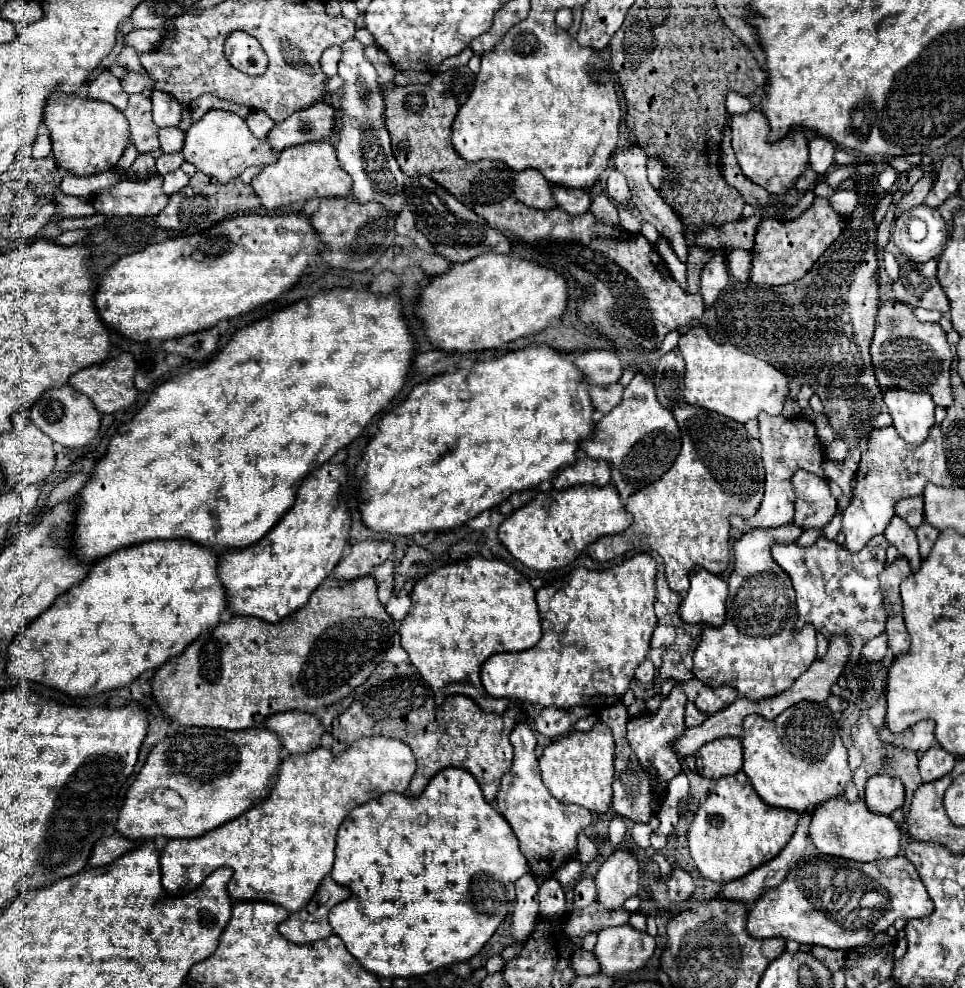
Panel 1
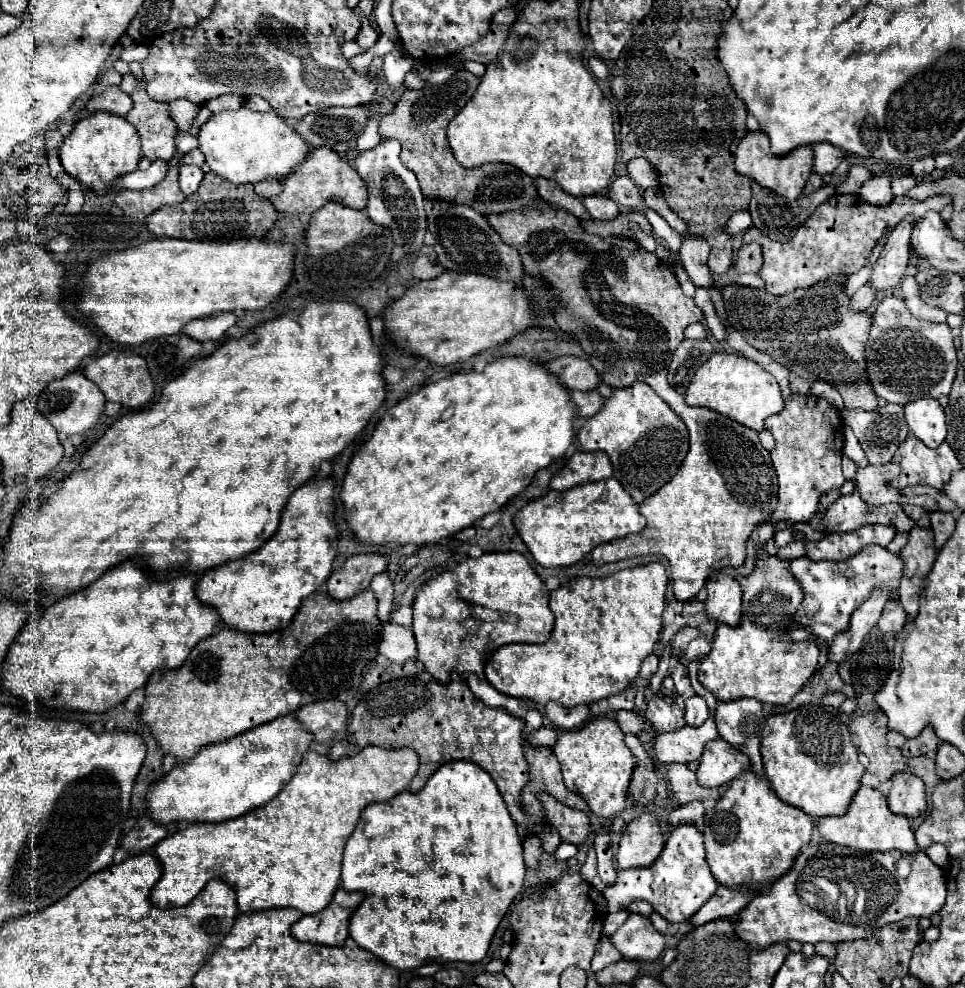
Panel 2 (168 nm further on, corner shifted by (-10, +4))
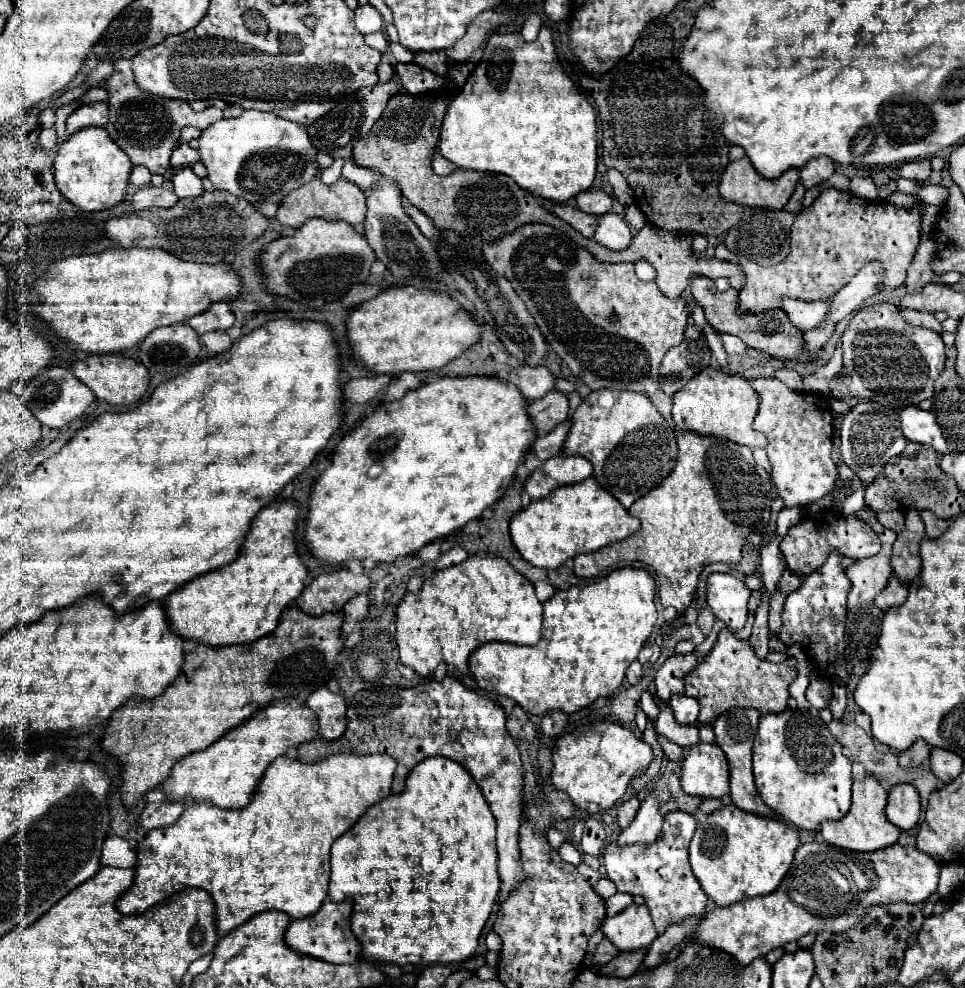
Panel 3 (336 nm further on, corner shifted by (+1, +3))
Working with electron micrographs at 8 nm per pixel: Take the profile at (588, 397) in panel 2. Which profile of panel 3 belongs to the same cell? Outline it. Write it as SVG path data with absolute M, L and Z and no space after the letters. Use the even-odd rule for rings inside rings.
M551 391L529 405L529 415L533 417L537 433L545 435L569 419L569 395Z

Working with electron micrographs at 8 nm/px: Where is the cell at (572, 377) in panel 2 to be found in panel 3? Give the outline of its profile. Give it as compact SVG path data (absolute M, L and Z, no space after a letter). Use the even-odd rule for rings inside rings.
M519 365L509 371L505 381L511 381L513 385L517 385L519 391L533 401L533 399L541 399L543 395L553 391L557 377L545 365L537 365L537 367Z

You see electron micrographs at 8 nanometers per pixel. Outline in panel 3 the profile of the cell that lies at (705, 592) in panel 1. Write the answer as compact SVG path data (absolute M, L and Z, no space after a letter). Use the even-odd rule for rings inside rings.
M711 573L707 577L707 605L733 631L745 627L749 595L745 581L729 573Z

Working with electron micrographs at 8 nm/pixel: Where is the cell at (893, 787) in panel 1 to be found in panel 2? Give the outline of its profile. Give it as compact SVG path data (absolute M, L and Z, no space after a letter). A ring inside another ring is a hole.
M898 772L892 778L888 806L894 814L902 814L906 818L922 816L928 808L922 778L916 778L914 774L908 774L908 772Z

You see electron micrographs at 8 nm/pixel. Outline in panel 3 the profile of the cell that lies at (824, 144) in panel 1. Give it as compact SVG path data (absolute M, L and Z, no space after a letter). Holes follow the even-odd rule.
M817 157L817 159L811 159L807 165L803 165L799 169L799 175L801 175L801 183L809 189L817 183L823 183L827 181L831 175L835 173L835 163L829 159L829 157Z

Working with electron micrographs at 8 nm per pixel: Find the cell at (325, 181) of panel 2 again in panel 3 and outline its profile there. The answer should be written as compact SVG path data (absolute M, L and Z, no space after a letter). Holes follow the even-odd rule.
M321 153L319 159L317 159L317 175L309 183L301 185L299 189L295 189L295 191L291 191L289 195L283 197L283 201L279 203L277 215L275 215L275 219L281 225L289 225L289 227L297 229L313 215L323 217L323 219L341 219L341 221L347 221L353 227L363 223L363 219L365 219L365 191L361 191L355 183L351 183L351 181L347 181L343 177L337 183L333 183L333 185L325 185L321 181L321 175L319 175L325 169L325 165L327 165L325 161L331 163L331 157Z

